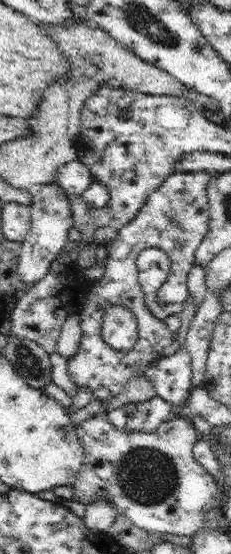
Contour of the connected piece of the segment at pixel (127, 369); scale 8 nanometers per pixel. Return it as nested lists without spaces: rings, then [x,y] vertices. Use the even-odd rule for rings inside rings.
[[[175,171],[147,197],[139,213],[129,223],[117,226],[116,239],[105,245],[108,258],[103,261],[103,276],[92,283],[86,299],[83,299],[83,308],[79,313],[82,329],[79,347],[75,355],[67,360],[68,375],[77,390],[86,387],[92,391],[93,398],[102,400],[117,397],[132,377],[145,374],[151,362],[163,356],[161,351],[171,345],[173,334],[168,331],[165,321],[157,320],[144,307],[136,259],[147,248],[161,248],[169,256],[170,272],[158,290],[157,300],[161,304],[182,304],[187,299],[187,275],[195,264],[194,253],[208,233],[210,203],[207,185],[215,175],[209,172],[184,174]],[[107,304],[121,304],[135,314],[138,321],[138,340],[129,351],[117,351],[104,340],[102,321]]]

